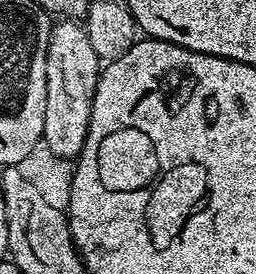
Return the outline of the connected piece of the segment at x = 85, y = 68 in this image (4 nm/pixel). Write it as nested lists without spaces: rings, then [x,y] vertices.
[[[61,20],[53,27],[53,35],[49,37],[47,54],[47,112],[45,113],[45,133],[43,141],[49,145],[53,154],[70,160],[76,159],[85,147],[91,110],[95,100],[95,88],[103,69],[102,59],[97,57],[95,48],[91,48],[91,40],[87,36],[84,25],[77,20]]]

